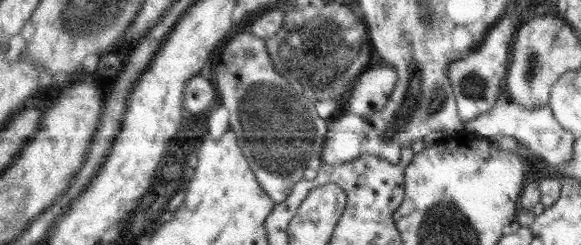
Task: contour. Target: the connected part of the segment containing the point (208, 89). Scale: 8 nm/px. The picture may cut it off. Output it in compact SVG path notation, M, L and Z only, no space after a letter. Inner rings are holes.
M199 74L187 81L183 102L185 111L199 114L199 112L207 112L207 108L219 103L219 99L213 84Z

